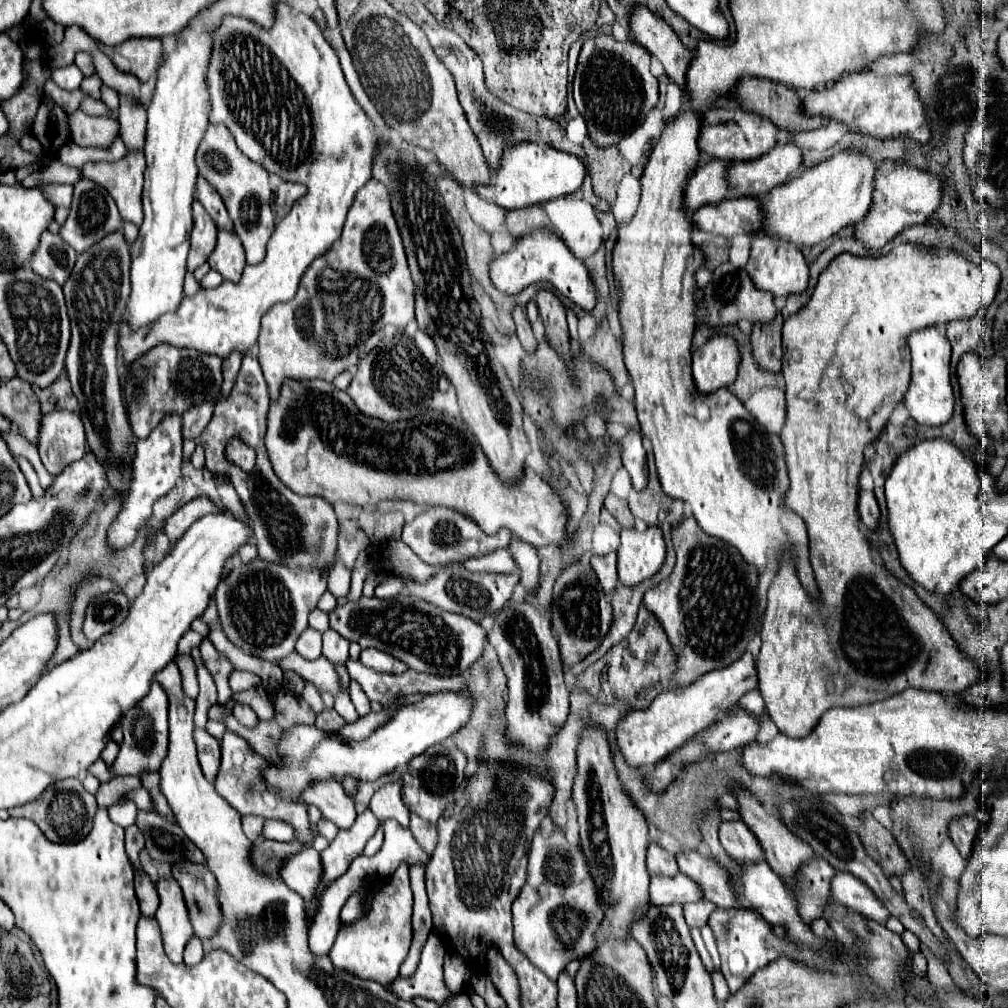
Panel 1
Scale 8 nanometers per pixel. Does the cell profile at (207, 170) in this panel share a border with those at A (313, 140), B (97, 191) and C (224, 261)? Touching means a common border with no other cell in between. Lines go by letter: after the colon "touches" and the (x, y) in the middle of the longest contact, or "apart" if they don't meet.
A: touches (239, 148)
B: apart
C: touches (243, 246)

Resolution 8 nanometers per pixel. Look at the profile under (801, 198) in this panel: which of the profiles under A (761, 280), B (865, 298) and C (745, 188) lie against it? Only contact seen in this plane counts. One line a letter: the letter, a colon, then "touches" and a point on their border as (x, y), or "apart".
A: touches (781, 240)
B: apart
C: touches (782, 183)

